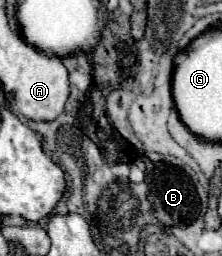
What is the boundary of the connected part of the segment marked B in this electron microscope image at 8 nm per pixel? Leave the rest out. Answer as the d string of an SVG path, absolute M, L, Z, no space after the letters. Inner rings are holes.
M158 162L148 172L146 182L150 186L148 200L152 210L164 226L178 226L198 218L200 200L190 176L182 168Z

